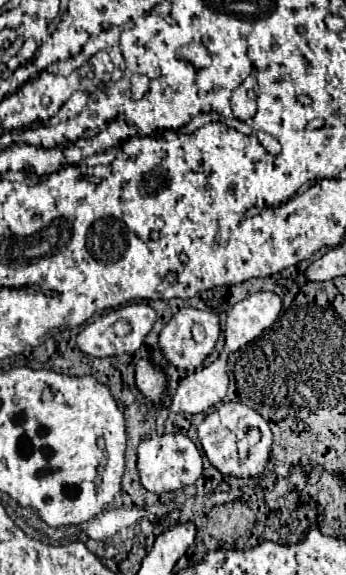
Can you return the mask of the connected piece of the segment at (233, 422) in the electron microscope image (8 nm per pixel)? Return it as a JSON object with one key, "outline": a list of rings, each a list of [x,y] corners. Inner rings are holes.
{"outline":[[[226,402],[220,404],[216,410],[212,410],[204,422],[198,426],[198,438],[200,444],[210,460],[210,464],[228,476],[236,476],[236,478],[256,478],[264,474],[264,468],[268,464],[270,452],[272,452],[272,432],[268,428],[268,422],[262,420],[260,414],[256,414],[252,408],[238,404],[238,402]],[[248,432],[260,432],[258,442],[248,450],[248,458],[242,462],[238,458],[238,442],[242,438],[248,436]]]}

